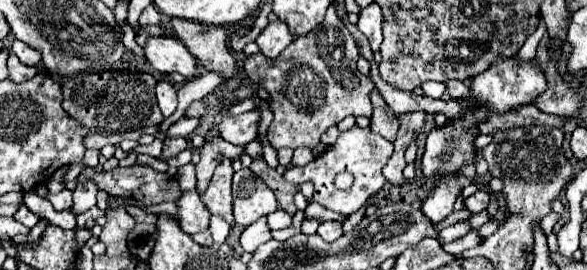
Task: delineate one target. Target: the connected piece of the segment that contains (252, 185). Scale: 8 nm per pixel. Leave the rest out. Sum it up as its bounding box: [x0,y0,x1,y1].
[233,168,279,226]

